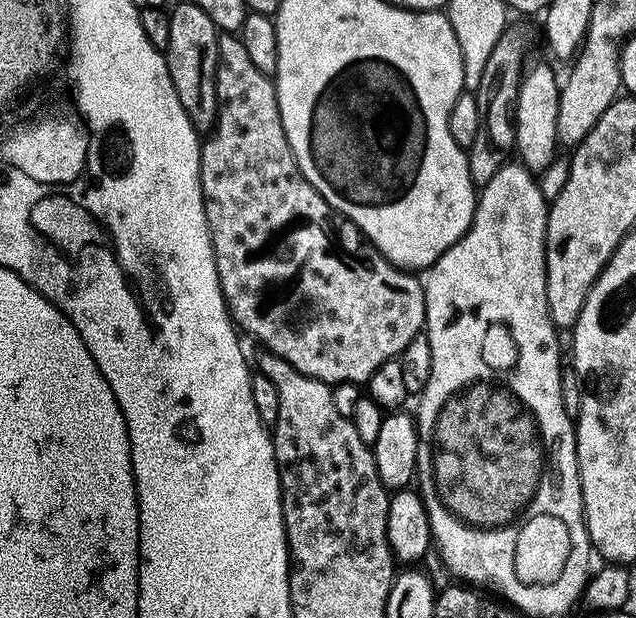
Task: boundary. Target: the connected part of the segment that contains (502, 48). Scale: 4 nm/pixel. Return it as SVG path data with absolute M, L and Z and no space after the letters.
M508 26L493 52L485 63L484 74L475 90L478 99L478 113L482 118L481 125L485 139L487 137L492 147L483 147L484 140L474 141L473 147L467 151L469 161L470 179L477 187L482 187L493 179L500 167L508 160L508 153L515 146L515 107L519 94L519 85L522 81L522 70L525 65L523 53L525 51L525 33L523 30Z

